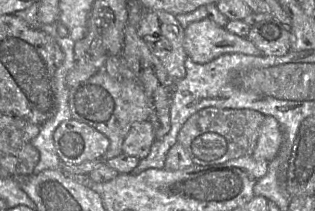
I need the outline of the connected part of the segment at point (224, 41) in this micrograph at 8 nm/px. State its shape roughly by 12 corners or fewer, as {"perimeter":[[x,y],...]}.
{"perimeter":[[207,17],[184,29],[198,64],[230,53],[264,56],[247,38]]}

